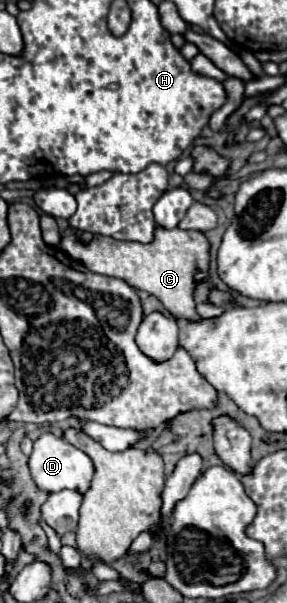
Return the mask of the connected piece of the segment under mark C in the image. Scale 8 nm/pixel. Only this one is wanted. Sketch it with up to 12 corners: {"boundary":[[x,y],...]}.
{"boundary":[[156,228],[154,242],[68,230],[60,248],[90,272],[156,296],[200,322],[194,274],[208,272],[202,232]]}

